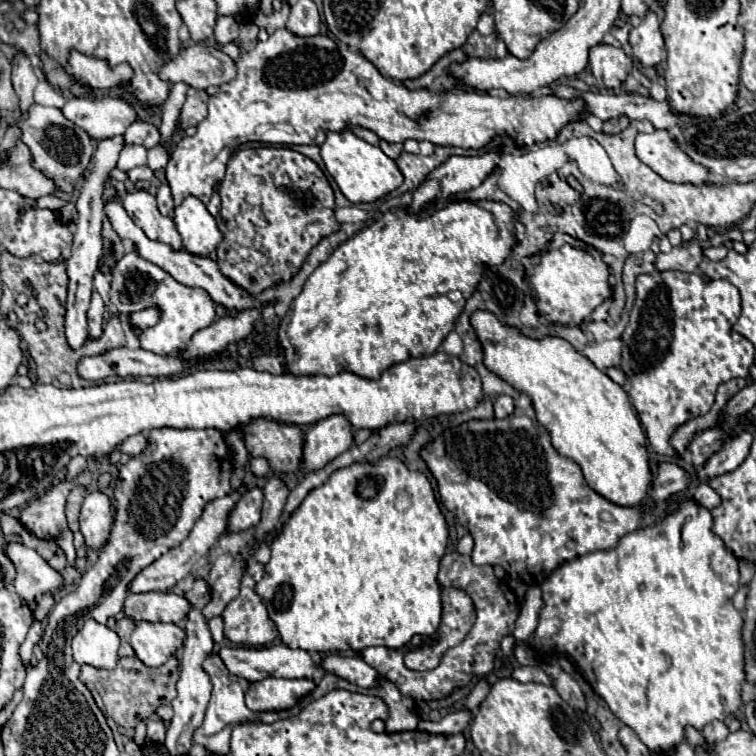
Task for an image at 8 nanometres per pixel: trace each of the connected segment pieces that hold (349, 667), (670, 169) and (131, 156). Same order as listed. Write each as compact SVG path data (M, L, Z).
M330 653L320 661L320 667L326 673L334 673L358 687L374 687L374 679L376 675L380 675L378 671L374 671L374 667L370 667L368 663L364 663L358 657L342 657L338 653Z
M654 129L652 133L638 133L636 155L642 163L654 169L660 177L672 183L694 183L702 185L708 179L706 167L694 163L680 147L674 143L668 131Z
M124 145L124 149L120 151L118 169L128 171L136 165L146 165L146 149L138 147L138 145Z

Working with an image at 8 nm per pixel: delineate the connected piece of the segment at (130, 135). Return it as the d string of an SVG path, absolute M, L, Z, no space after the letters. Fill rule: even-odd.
M134 121L126 131L124 131L124 141L126 143L138 143L144 145L146 149L154 147L160 141L160 133L152 123L146 121Z

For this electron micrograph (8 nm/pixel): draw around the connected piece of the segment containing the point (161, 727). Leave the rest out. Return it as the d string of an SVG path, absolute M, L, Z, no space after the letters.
M150 719L148 721L148 737L152 739L152 741L156 741L156 743L164 743L164 739L166 739L166 725L164 725L164 721L162 719Z

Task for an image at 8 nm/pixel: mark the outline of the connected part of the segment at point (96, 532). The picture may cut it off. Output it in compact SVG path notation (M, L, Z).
M104 491L88 493L80 511L80 531L84 533L86 545L92 549L102 549L110 537L112 521L110 497Z

